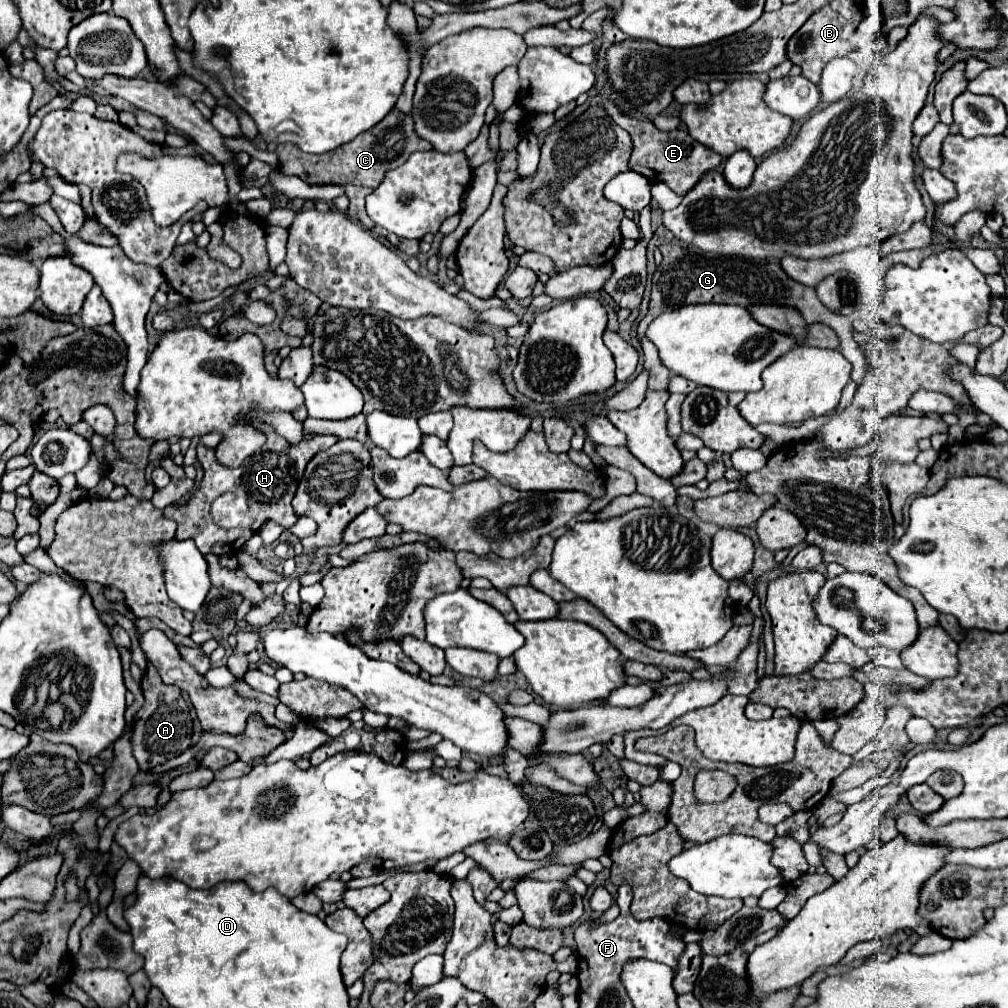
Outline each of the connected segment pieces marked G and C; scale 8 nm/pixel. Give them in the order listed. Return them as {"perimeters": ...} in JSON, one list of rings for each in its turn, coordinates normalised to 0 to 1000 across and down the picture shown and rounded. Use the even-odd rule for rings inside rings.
{"perimeters":[[[[667,241],[655,243],[653,247],[655,247],[659,257],[657,257],[657,263],[653,263],[653,267],[647,275],[647,293],[645,293],[643,313],[633,322],[633,334],[635,334],[635,340],[637,340],[637,348],[639,348],[639,364],[645,368],[643,384],[661,386],[667,368],[661,362],[657,362],[651,342],[641,334],[641,326],[647,320],[647,316],[653,314],[655,311],[669,309],[669,307],[685,303],[685,301],[730,301],[730,303],[736,303],[736,305],[742,305],[744,301],[768,301],[768,303],[790,305],[800,318],[819,320],[821,324],[825,324],[829,328],[829,332],[833,336],[833,348],[845,360],[845,376],[849,380],[855,380],[857,352],[855,352],[851,340],[845,336],[845,324],[843,324],[847,313],[835,314],[831,311],[821,309],[812,299],[812,295],[808,293],[808,287],[784,277],[776,269],[772,257],[760,257],[760,259],[746,259],[746,257],[736,257],[736,255],[720,255],[720,257],[714,257],[714,255],[702,257],[700,255],[698,257],[698,255],[685,251],[685,249],[681,249],[673,243],[667,243]]],[[[391,106],[373,126],[367,130],[357,132],[349,140],[333,146],[327,152],[319,154],[304,154],[292,142],[280,142],[274,146],[274,154],[278,158],[278,172],[282,174],[296,174],[300,180],[308,184],[325,184],[325,182],[335,182],[335,184],[363,184],[363,186],[375,186],[383,174],[383,170],[399,164],[399,160],[411,152],[411,150],[425,150],[429,148],[427,142],[417,138],[411,132],[411,124],[407,114],[401,114],[395,106]]]]}

